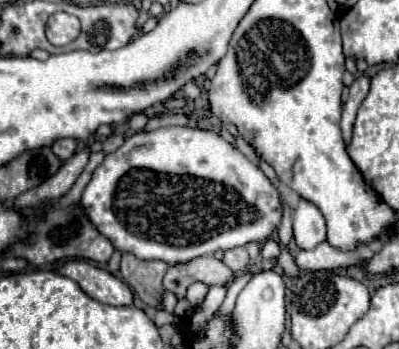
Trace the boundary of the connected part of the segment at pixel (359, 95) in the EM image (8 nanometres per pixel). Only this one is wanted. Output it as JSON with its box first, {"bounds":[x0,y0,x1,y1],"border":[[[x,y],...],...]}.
{"bounds":[341,75,369,143],"border":[[[365,75],[357,77],[357,79],[353,81],[353,85],[351,85],[351,91],[349,91],[349,99],[347,99],[345,107],[343,107],[341,131],[343,131],[343,139],[345,139],[345,143],[349,143],[349,139],[351,139],[351,129],[353,129],[355,113],[357,113],[357,109],[359,109],[361,101],[365,99],[367,91],[369,91],[369,77],[365,77]]]}

